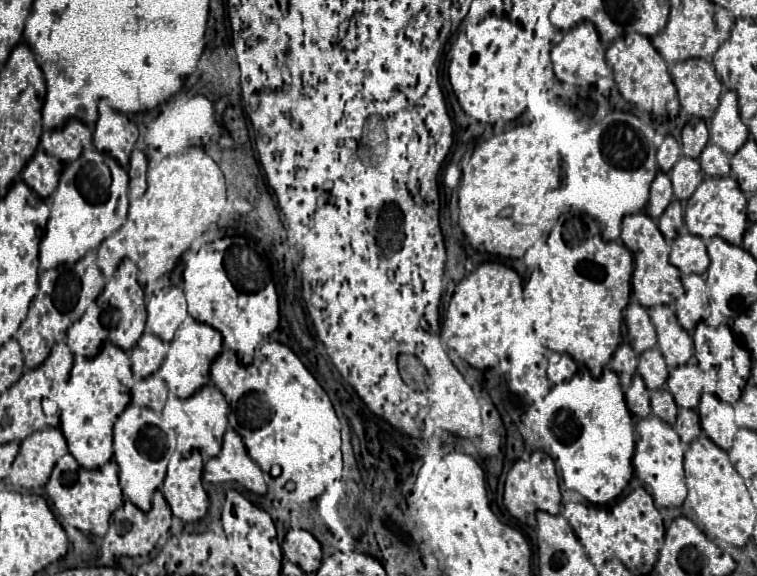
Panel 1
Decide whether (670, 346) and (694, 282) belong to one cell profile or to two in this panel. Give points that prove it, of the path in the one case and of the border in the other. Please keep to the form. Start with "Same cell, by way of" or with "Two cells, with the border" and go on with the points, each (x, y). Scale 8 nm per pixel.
Two cells, with the border (672, 305), (676, 312), (678, 321), (680, 322), (680, 325), (686, 331), (688, 331), (688, 333), (692, 334)

